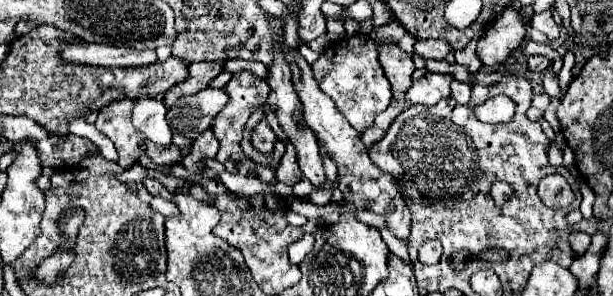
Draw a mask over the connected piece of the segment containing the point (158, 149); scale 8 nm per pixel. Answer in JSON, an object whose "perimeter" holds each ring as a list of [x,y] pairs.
{"perimeter":[[[143,141],[141,147],[145,149],[145,155],[157,165],[171,165],[171,163],[175,165],[181,159],[181,149],[177,145],[161,147],[161,145],[153,145],[151,141]]]}

